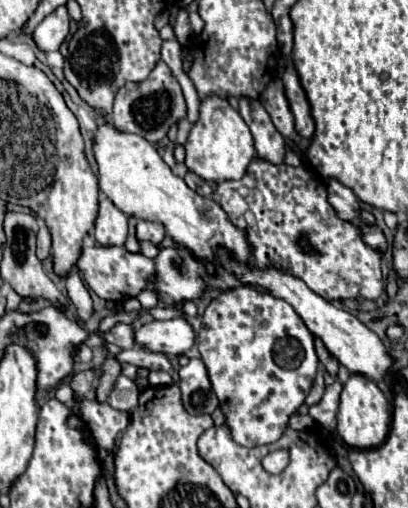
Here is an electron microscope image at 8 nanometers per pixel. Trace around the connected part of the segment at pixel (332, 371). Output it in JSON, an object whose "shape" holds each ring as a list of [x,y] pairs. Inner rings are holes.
{"shape":[[[315,337],[315,349],[317,349],[317,355],[319,355],[319,361],[325,365],[325,369],[327,369],[327,373],[331,375],[331,377],[337,377],[337,369],[339,369],[339,361],[325,349],[325,345],[323,345],[323,341],[319,339],[319,337]]]}

